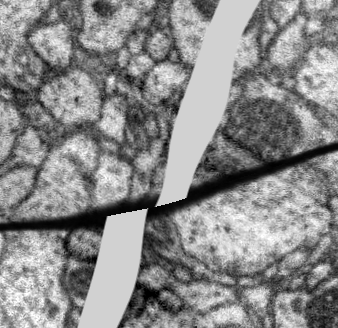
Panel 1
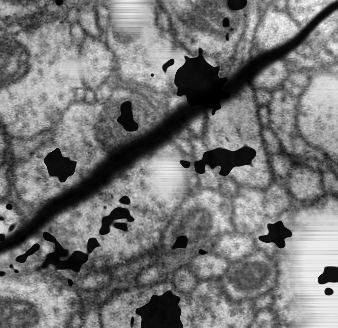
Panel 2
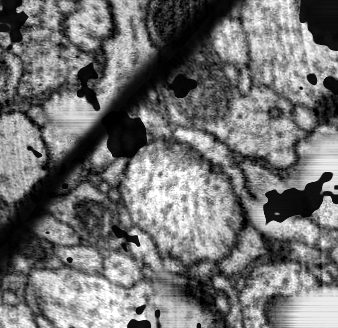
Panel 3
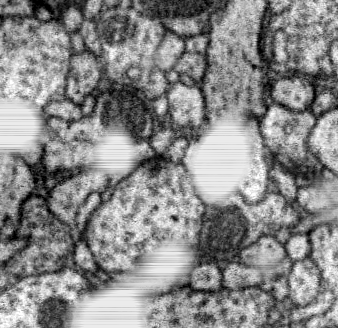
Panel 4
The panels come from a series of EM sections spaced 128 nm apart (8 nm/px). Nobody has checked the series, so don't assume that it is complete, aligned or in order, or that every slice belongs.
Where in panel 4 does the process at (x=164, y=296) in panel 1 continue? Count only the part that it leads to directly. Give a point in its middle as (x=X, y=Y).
(x=205, y=278)

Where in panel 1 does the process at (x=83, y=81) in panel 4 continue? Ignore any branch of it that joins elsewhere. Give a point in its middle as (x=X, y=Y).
(x=288, y=46)

